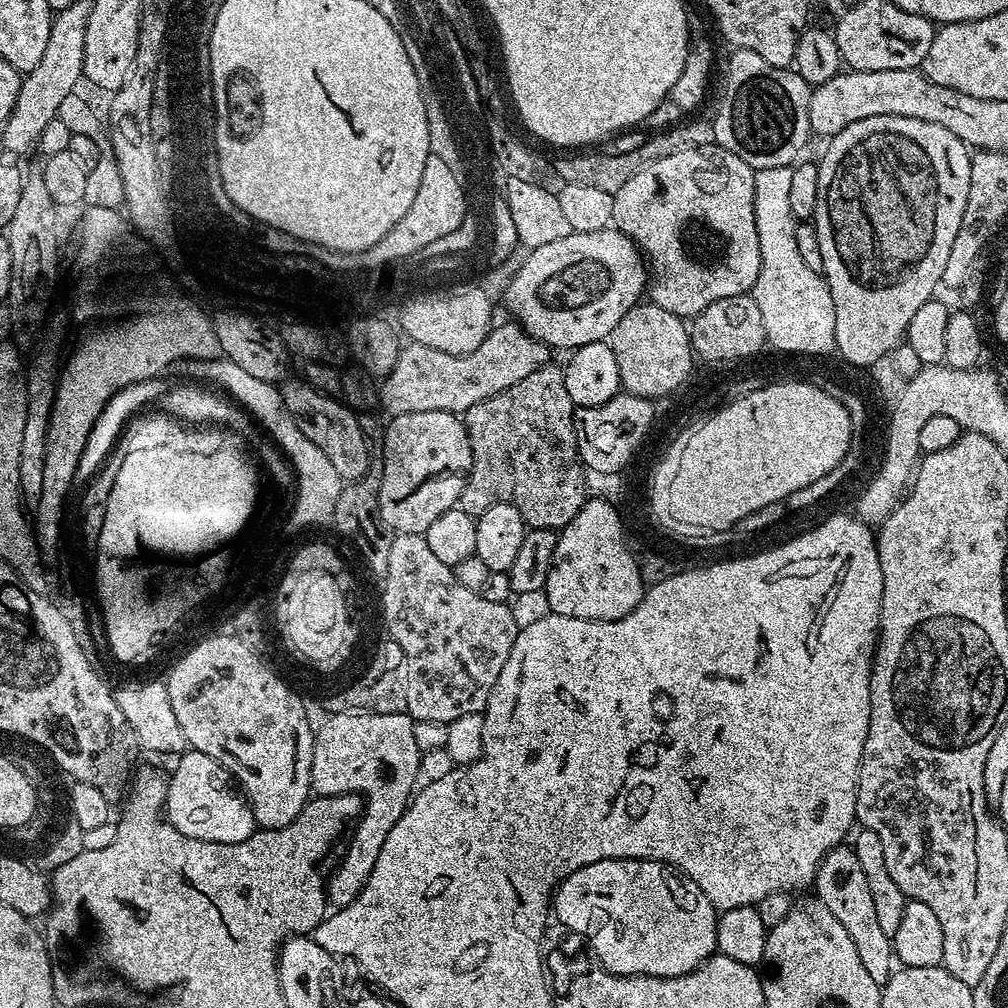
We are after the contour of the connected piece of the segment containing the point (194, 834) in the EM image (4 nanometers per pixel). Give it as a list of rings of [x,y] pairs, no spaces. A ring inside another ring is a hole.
[[[195,750],[185,751],[179,767],[168,776],[166,819],[182,834],[206,842],[242,842],[257,831],[256,815],[247,795],[228,781],[229,769]]]

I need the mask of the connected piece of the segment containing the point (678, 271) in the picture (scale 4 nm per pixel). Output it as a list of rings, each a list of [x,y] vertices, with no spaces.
[[[714,143],[694,150],[678,150],[670,158],[658,158],[658,162],[638,170],[622,190],[614,193],[612,224],[635,240],[650,261],[654,273],[651,303],[675,316],[695,318],[710,302],[718,302],[718,298],[751,293],[762,262],[755,230],[755,180],[755,171],[738,154]]]

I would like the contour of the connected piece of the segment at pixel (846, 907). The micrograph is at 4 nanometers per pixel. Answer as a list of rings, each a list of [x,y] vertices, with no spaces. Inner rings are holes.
[[[855,847],[832,848],[824,855],[816,871],[815,888],[815,899],[826,905],[830,914],[834,914],[834,918],[846,926],[846,934],[850,934],[858,950],[858,958],[862,958],[862,966],[866,966],[866,974],[870,974],[876,984],[884,985],[894,971],[892,942],[889,936],[882,934],[874,911],[874,898],[870,894],[870,882],[866,882],[866,870],[862,870],[858,863]]]

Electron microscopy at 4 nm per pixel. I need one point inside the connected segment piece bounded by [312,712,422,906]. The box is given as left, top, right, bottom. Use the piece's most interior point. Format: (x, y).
(375, 756)

